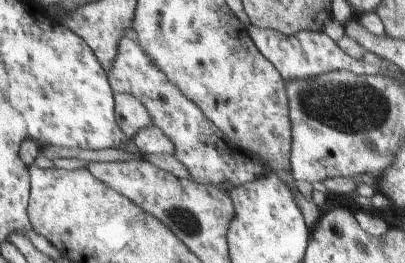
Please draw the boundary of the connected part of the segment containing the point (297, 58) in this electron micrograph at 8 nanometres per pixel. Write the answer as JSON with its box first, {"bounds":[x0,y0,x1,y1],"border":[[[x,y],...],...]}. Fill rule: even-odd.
{"bounds":[247,25,382,81],"border":[[[250,25],[247,28],[249,39],[255,49],[263,56],[285,81],[290,79],[303,79],[315,77],[327,72],[345,70],[357,75],[377,75],[382,74],[381,58],[368,51],[361,59],[350,58],[344,54],[335,44],[322,32],[300,31],[295,35],[283,35],[268,29],[259,29]]]}

